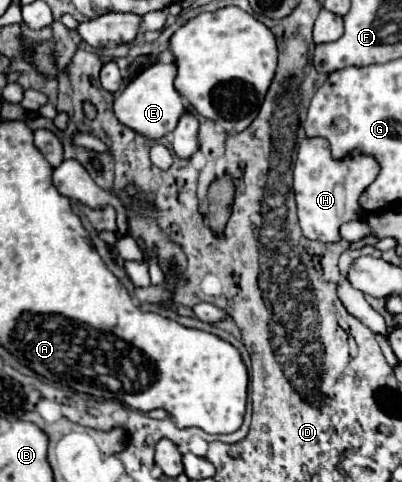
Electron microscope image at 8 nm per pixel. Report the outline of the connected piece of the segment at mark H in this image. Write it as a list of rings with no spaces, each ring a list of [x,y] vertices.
[[[303,138],[293,168],[293,192],[303,236],[319,242],[339,242],[339,228],[343,224],[353,220],[365,220],[365,212],[359,200],[377,174],[379,164],[373,156],[347,154],[335,160],[331,156],[331,146],[327,144],[327,138]]]

